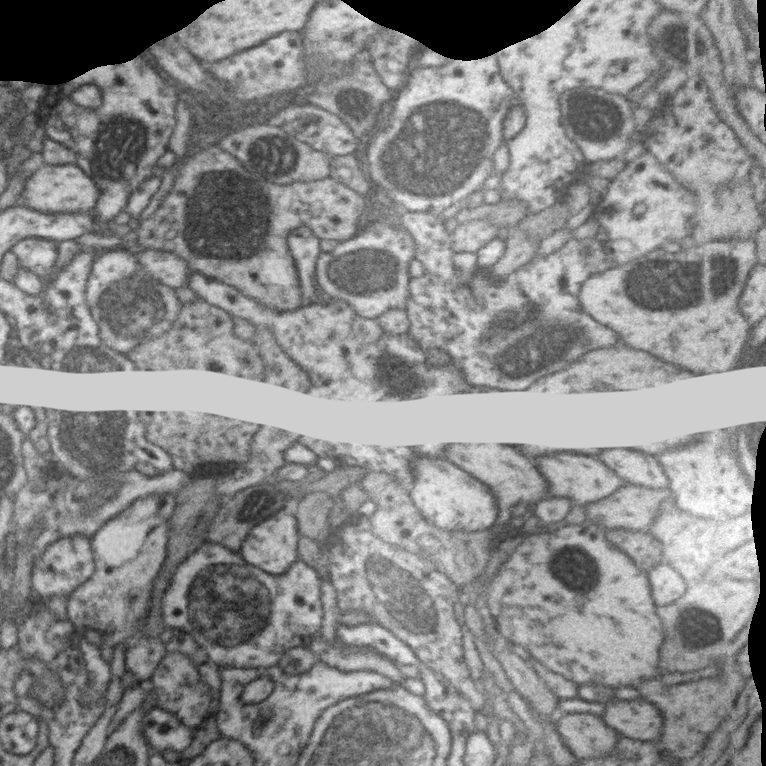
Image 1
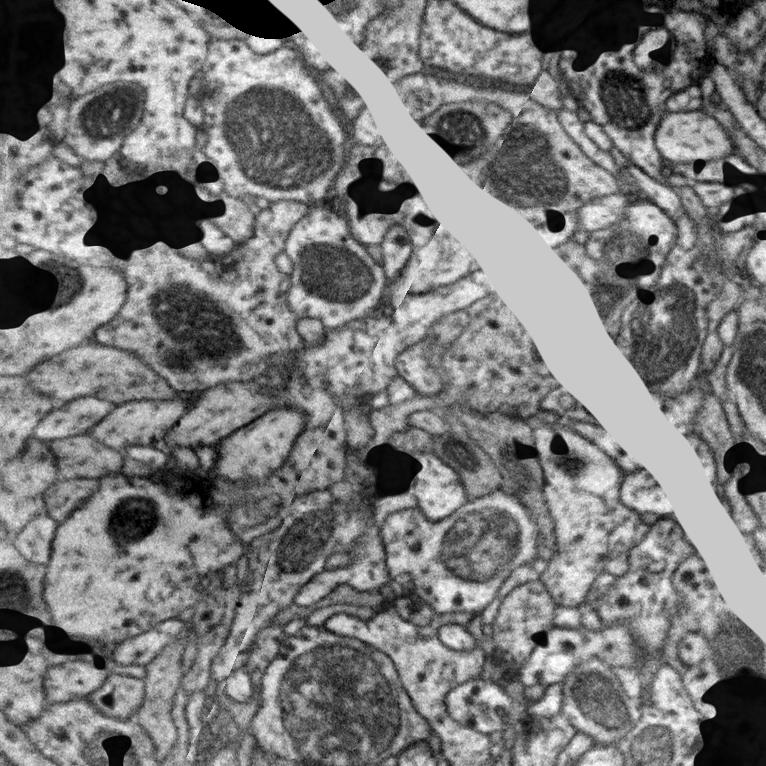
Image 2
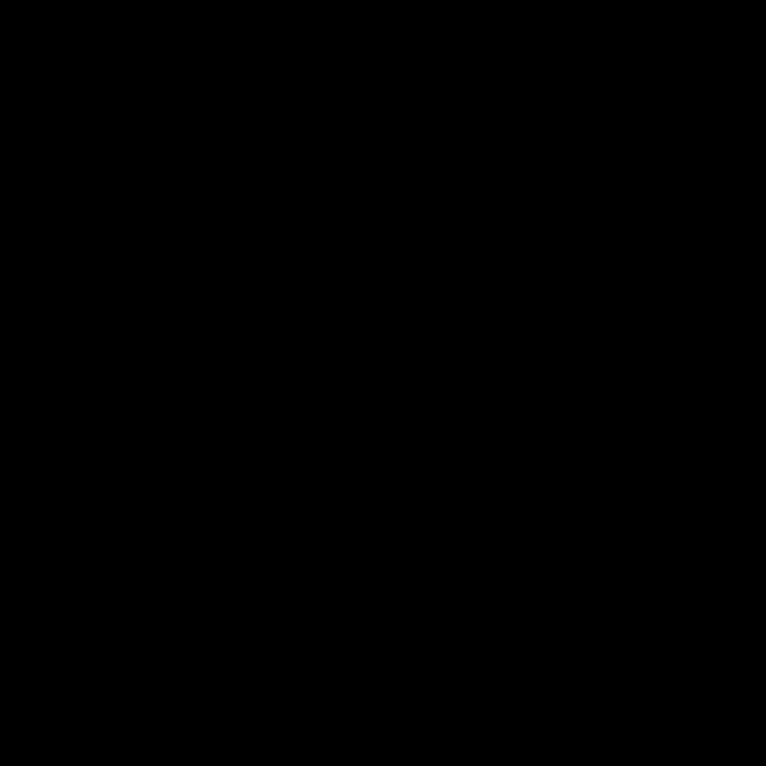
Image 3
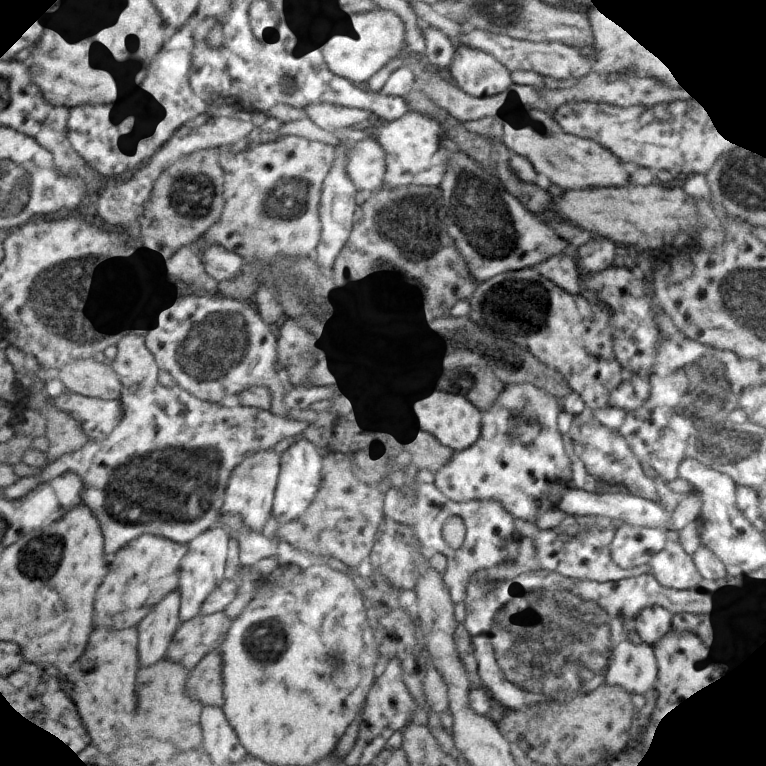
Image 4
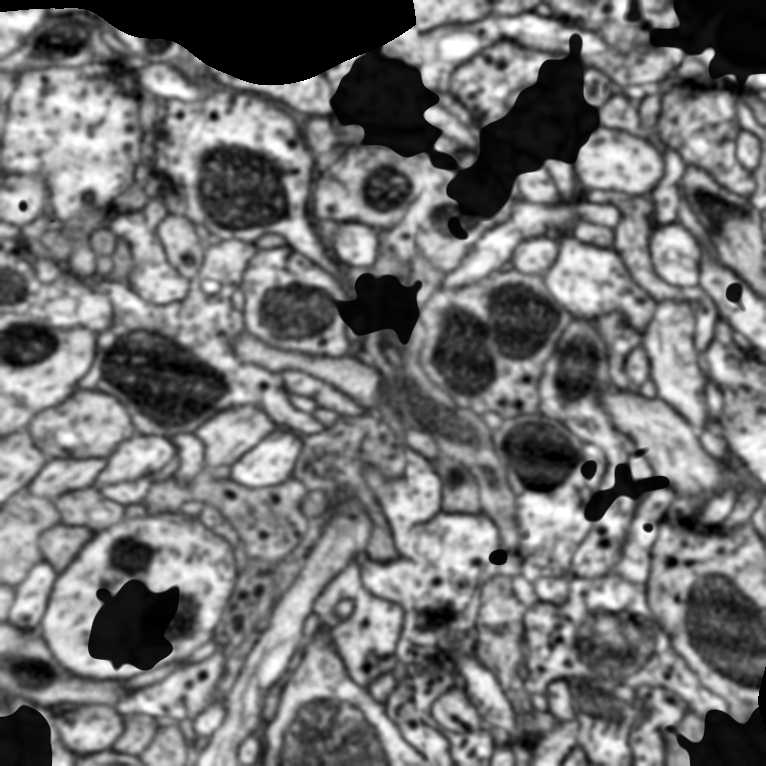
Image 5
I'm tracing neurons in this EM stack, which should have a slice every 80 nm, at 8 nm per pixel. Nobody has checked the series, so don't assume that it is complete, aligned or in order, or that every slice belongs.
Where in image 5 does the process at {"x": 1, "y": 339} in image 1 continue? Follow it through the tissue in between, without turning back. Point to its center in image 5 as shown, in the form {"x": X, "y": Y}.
{"x": 675, "y": 254}

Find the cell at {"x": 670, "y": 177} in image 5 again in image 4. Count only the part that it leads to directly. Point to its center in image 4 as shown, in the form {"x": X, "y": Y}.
{"x": 440, "y": 51}

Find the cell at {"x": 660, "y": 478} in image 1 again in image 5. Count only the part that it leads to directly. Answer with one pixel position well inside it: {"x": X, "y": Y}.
{"x": 63, "y": 476}

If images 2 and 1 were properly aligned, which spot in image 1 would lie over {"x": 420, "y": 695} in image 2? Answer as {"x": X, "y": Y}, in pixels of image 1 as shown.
{"x": 289, "y": 750}

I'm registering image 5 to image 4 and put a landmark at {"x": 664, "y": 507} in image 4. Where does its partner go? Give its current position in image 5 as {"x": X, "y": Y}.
{"x": 510, "y": 702}

